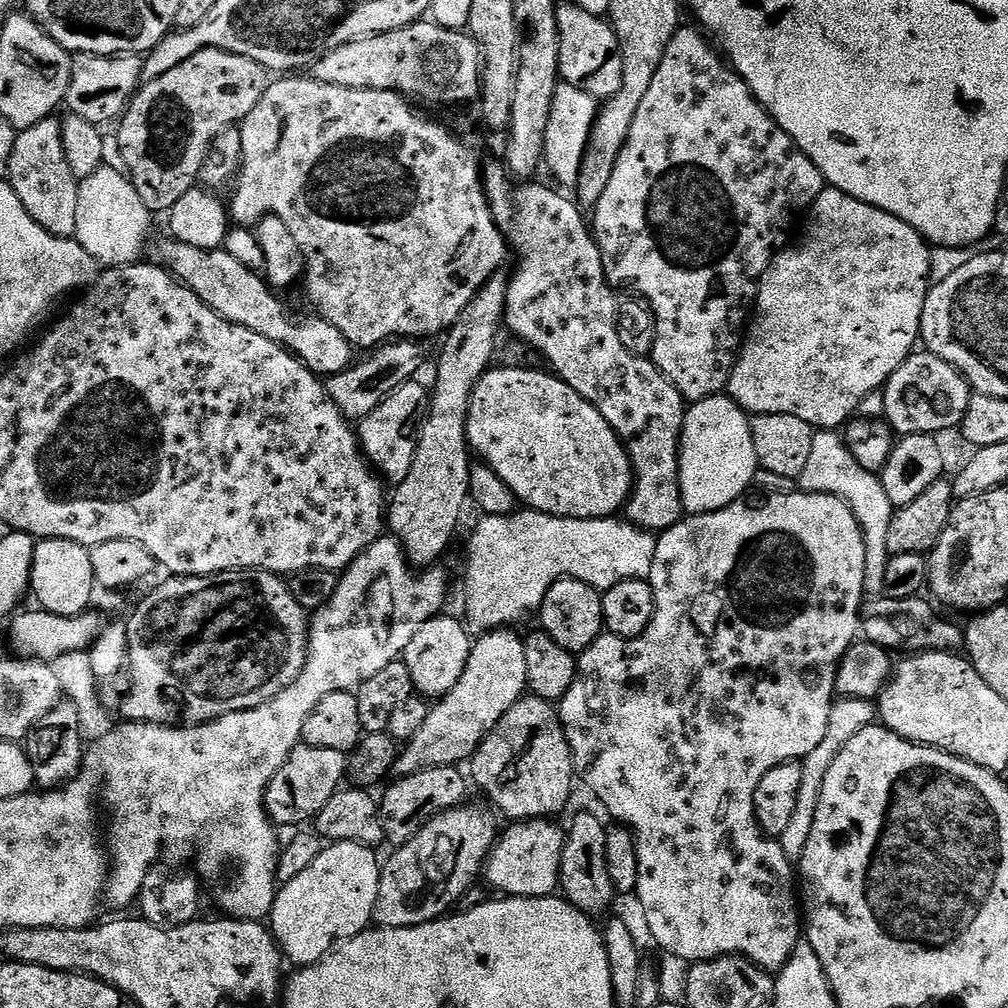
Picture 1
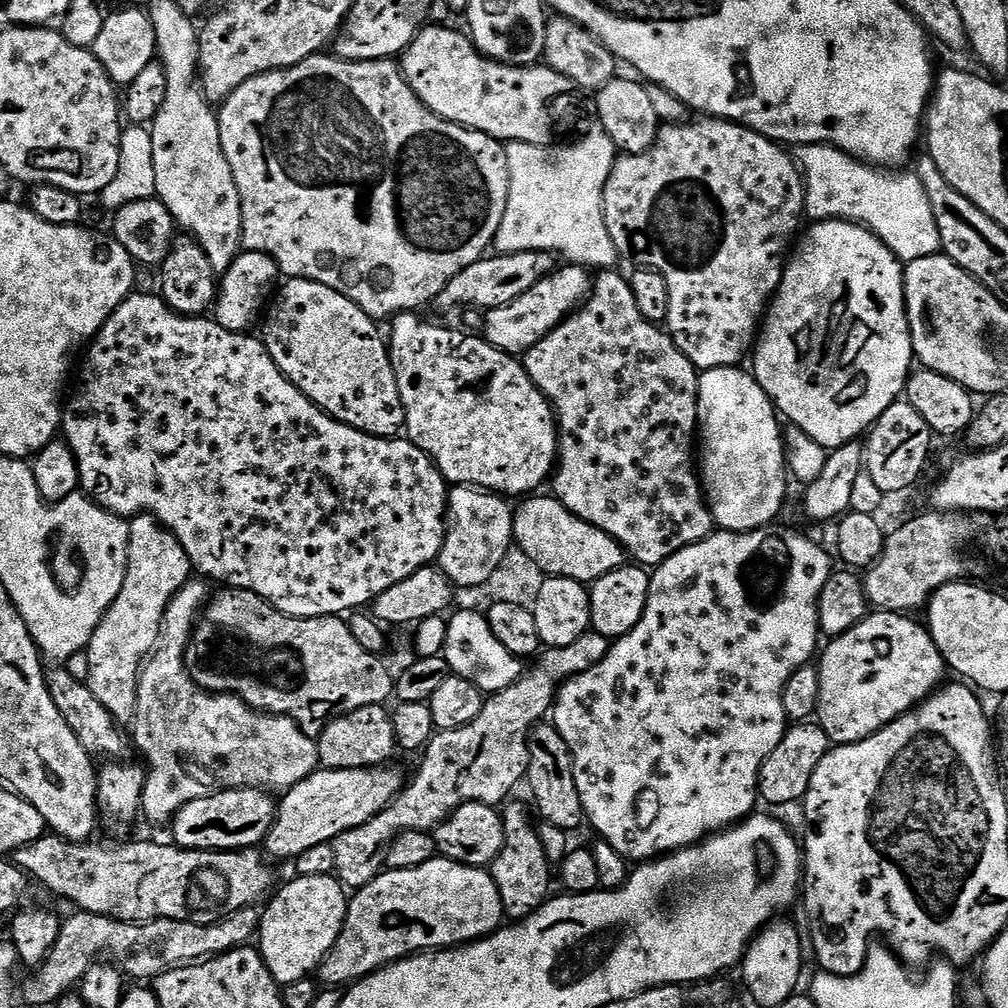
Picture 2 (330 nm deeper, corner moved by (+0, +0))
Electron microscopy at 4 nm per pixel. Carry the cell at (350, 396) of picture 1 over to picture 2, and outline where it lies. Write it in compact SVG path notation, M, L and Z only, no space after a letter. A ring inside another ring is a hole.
M550 252L492 254L466 266L462 274L454 274L454 278L450 278L448 285L437 294L434 304L440 308L460 307L460 310L487 310L506 306L514 302L514 298L522 298L526 290L534 290L534 286L555 272L557 267L557 257Z

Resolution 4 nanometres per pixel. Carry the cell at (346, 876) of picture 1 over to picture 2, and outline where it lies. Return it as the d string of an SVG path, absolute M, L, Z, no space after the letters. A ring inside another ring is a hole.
M335 875L296 876L285 888L279 888L275 889L274 895L267 901L268 909L265 907L260 917L258 951L277 984L285 986L309 979L324 963L329 950L336 945L336 939L344 925L350 896Z

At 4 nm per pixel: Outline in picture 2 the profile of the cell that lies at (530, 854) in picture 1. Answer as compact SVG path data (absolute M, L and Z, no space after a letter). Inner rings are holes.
M443 858L414 866L410 870L385 870L349 899L348 913L336 945L329 950L324 963L318 969L319 983L328 988L348 986L372 975L379 968L395 964L397 960L404 960L408 956L483 940L501 927L504 919L502 898L498 894L498 886L491 871L471 868Z

